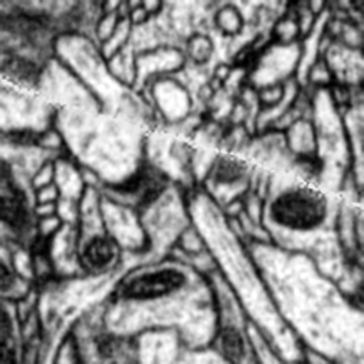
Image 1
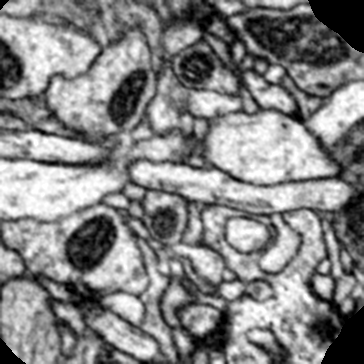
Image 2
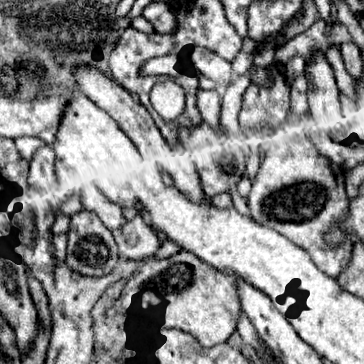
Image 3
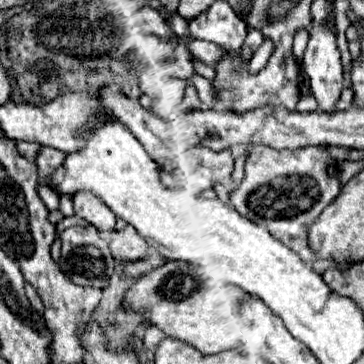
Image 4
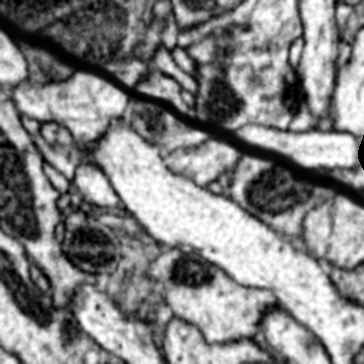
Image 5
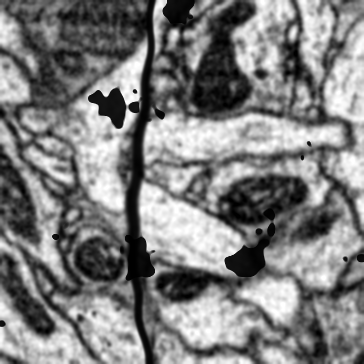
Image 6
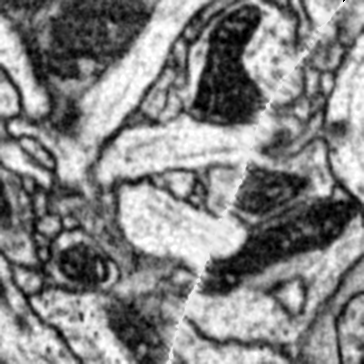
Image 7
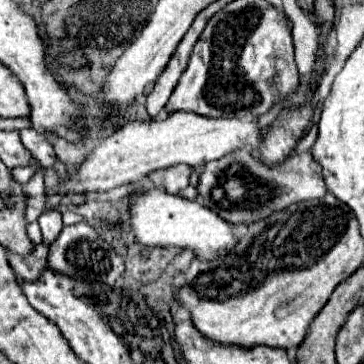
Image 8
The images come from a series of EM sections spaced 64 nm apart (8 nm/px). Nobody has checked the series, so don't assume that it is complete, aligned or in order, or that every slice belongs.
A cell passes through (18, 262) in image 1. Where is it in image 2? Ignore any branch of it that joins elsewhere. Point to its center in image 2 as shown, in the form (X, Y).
(226, 7)

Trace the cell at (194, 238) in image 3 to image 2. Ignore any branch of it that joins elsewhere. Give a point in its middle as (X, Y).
(265, 146)

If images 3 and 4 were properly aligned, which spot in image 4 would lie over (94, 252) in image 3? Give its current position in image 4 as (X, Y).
(90, 259)

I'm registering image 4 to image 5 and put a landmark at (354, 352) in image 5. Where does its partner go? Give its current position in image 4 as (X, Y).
(344, 362)

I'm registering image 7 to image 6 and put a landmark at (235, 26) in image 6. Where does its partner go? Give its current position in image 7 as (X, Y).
(242, 30)

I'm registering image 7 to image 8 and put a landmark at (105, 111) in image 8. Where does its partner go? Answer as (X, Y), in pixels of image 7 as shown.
(102, 116)

